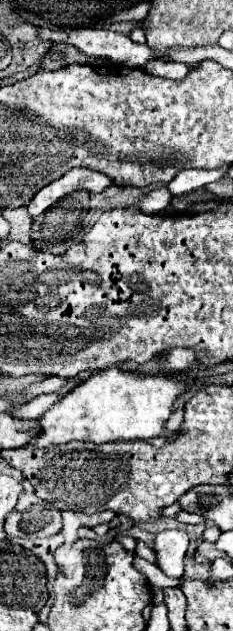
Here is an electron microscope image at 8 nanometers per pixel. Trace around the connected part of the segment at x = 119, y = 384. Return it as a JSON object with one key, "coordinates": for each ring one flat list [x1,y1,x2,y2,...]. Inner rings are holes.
{"coordinates":[[118,366,92,374,78,388,60,398,40,418,40,430,30,438,28,446,56,446,72,440,80,442,118,442,118,440,150,440,164,434,168,416,173,412,174,400,186,390,184,378,172,376,140,376,124,372]]}

